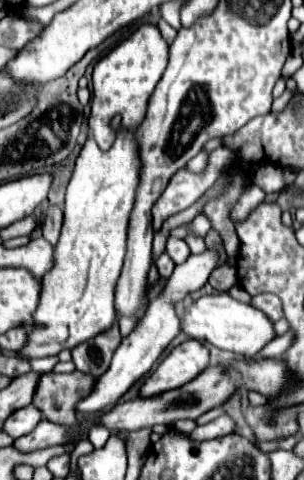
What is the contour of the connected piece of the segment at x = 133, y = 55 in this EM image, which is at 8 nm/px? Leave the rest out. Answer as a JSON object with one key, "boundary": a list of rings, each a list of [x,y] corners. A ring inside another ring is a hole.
{"boundary":[[[141,23],[125,41],[113,47],[93,67],[93,103],[89,115],[89,133],[101,149],[111,147],[115,135],[109,129],[113,117],[121,117],[123,129],[133,129],[145,119],[147,101],[167,67],[167,41],[153,23]]]}

